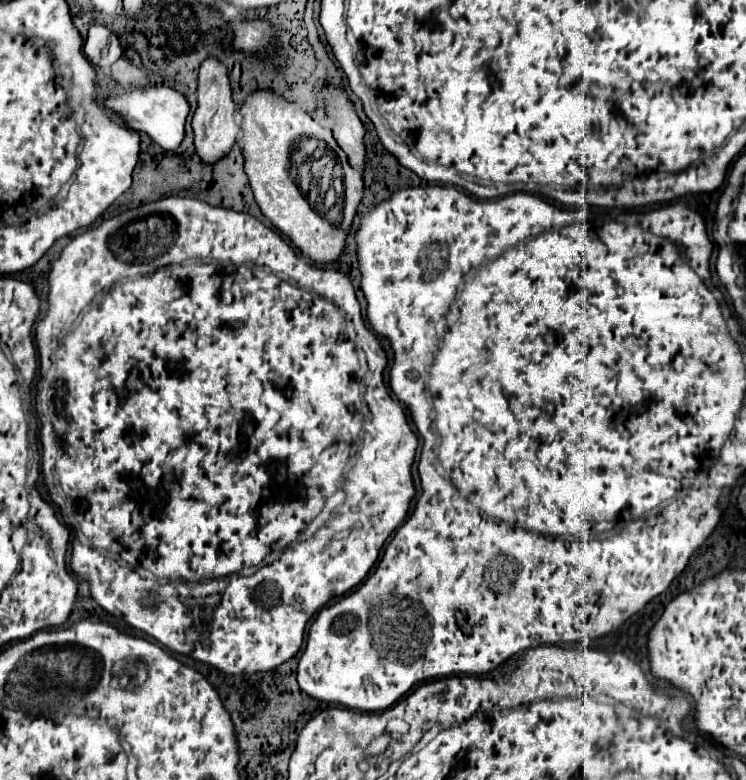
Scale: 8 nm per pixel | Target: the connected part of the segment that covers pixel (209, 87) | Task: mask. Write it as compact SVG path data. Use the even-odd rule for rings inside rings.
M207 58L199 68L197 100L199 100L199 106L191 122L195 132L195 148L197 148L197 156L203 162L211 164L223 158L225 154L229 154L239 134L239 126L235 122L235 102L231 98L231 86L229 86L229 72L227 72L227 66L217 58Z

